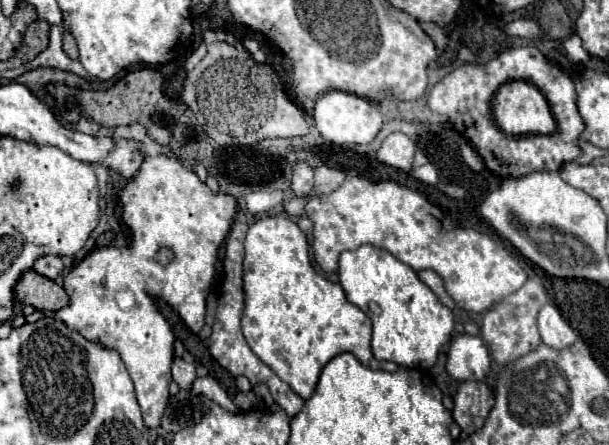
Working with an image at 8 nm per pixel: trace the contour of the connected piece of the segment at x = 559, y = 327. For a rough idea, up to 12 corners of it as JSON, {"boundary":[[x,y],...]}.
{"boundary":[[554,304],[540,310],[542,342],[566,350],[578,338]]}

